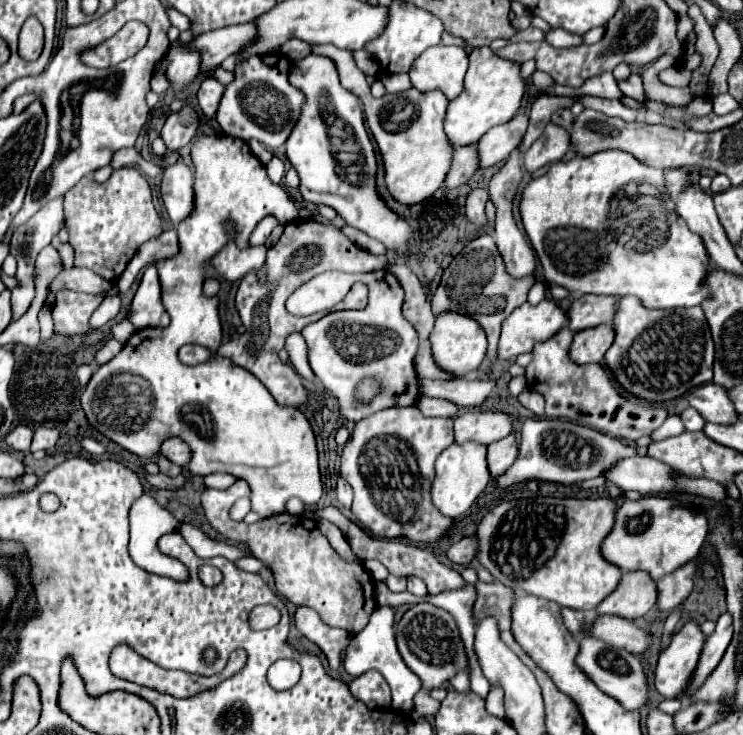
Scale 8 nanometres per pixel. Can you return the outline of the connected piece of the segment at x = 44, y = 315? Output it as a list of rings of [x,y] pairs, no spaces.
[[[43,307],[38,314],[38,320],[40,324],[41,339],[43,341],[46,341],[52,338],[52,336],[55,333],[53,319],[51,317],[50,310],[48,308]]]

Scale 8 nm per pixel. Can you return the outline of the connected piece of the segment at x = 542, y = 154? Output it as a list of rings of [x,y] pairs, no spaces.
[[[548,124],[544,134],[524,152],[524,168],[528,172],[536,172],[538,168],[550,162],[562,160],[568,150],[570,150],[570,134],[556,124]]]

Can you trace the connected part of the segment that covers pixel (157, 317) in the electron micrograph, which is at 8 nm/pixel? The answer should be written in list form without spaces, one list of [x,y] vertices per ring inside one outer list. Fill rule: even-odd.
[[[148,266],[144,270],[142,282],[138,286],[138,292],[132,300],[128,320],[138,328],[164,328],[170,324],[170,316],[166,314],[160,298],[160,280],[158,270],[154,266]]]

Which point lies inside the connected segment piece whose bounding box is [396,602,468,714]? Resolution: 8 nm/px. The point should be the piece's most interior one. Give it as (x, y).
(428, 639)

